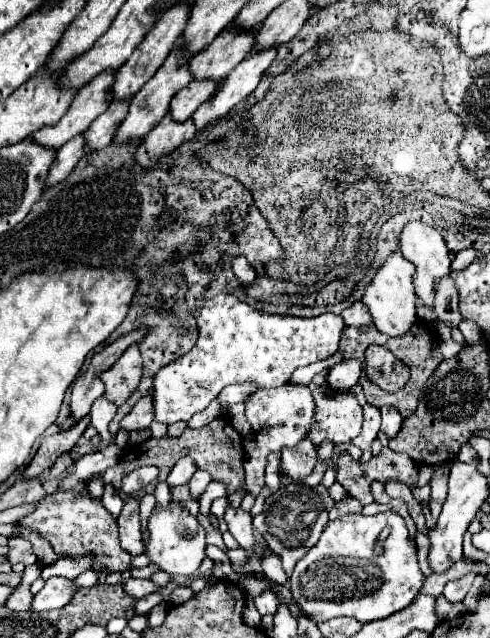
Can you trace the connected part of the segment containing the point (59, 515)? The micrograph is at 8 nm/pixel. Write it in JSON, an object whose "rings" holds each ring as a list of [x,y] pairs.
{"rings":[[[85,483],[77,485],[69,493],[55,491],[53,495],[47,495],[39,503],[35,513],[23,517],[21,523],[25,527],[37,529],[53,545],[53,549],[57,553],[63,553],[67,557],[93,553],[95,555],[95,565],[93,565],[95,571],[99,571],[101,567],[107,567],[107,571],[125,571],[131,567],[131,555],[119,545],[115,519],[101,503],[97,503],[89,497]]]}

